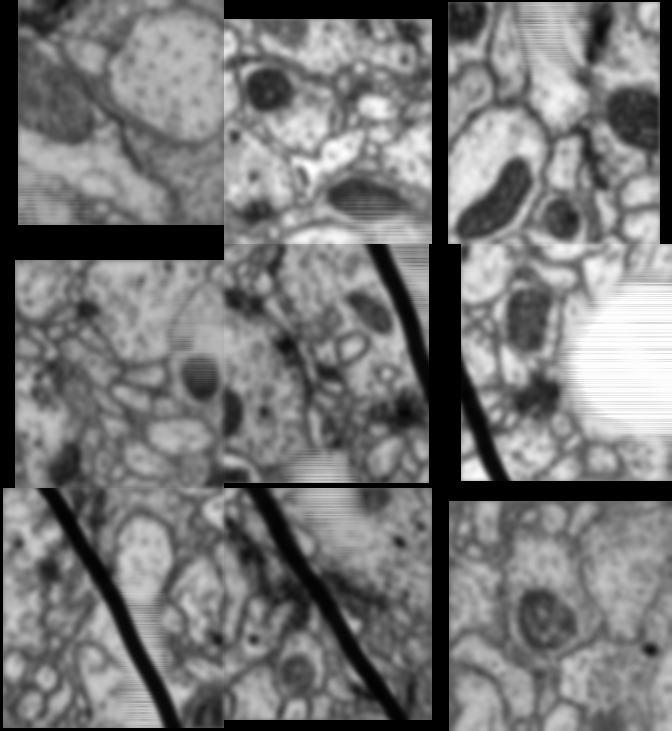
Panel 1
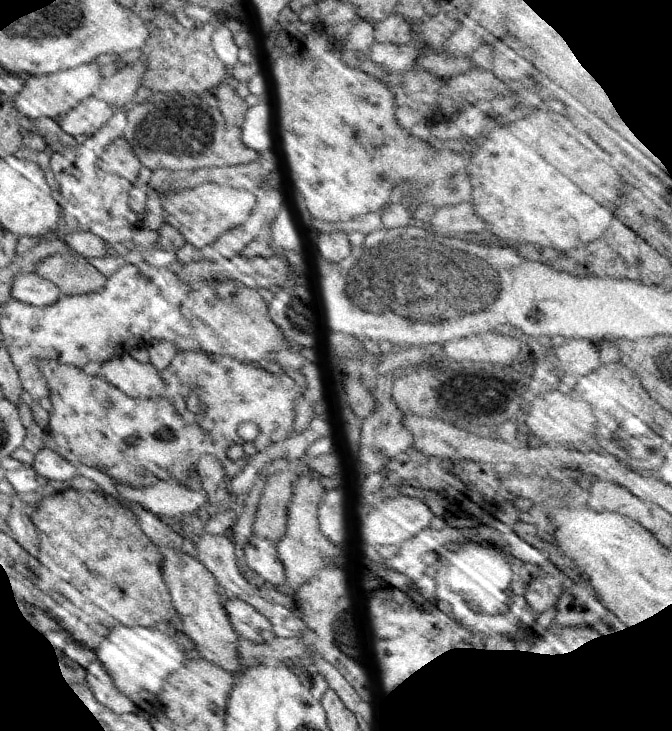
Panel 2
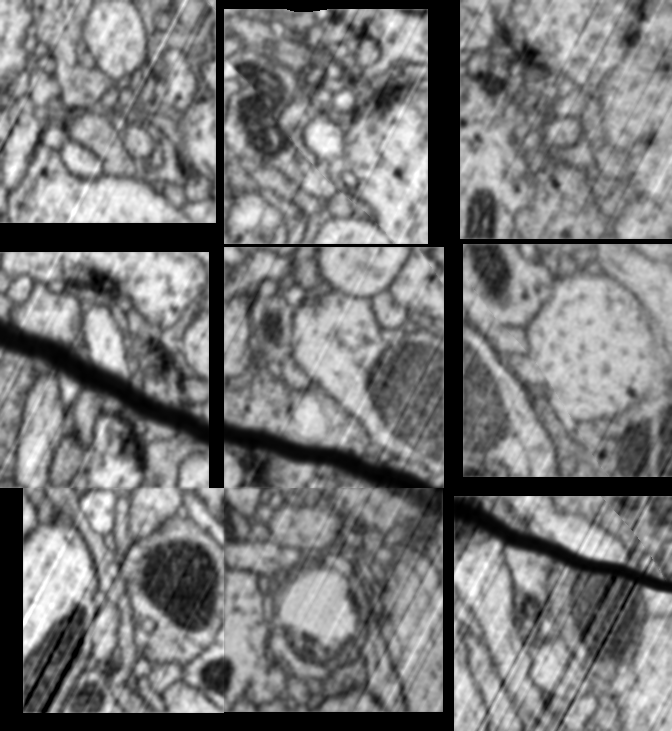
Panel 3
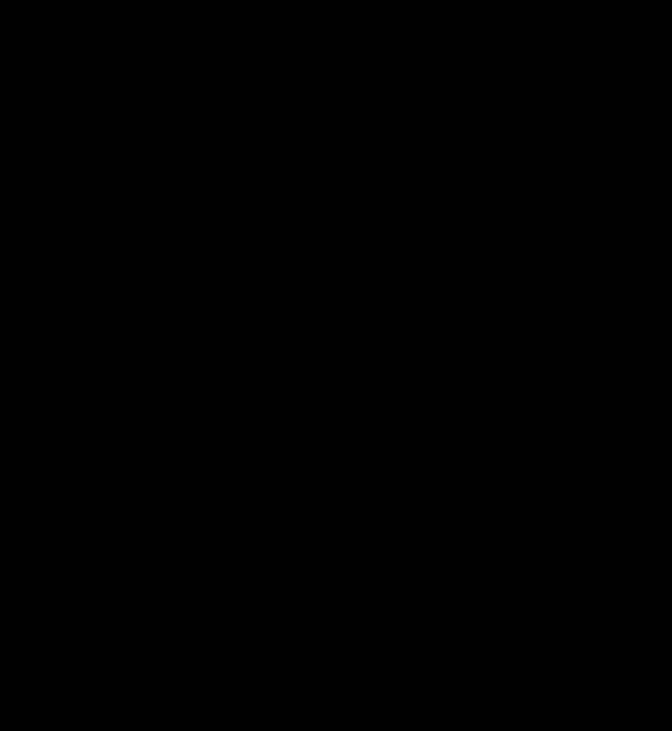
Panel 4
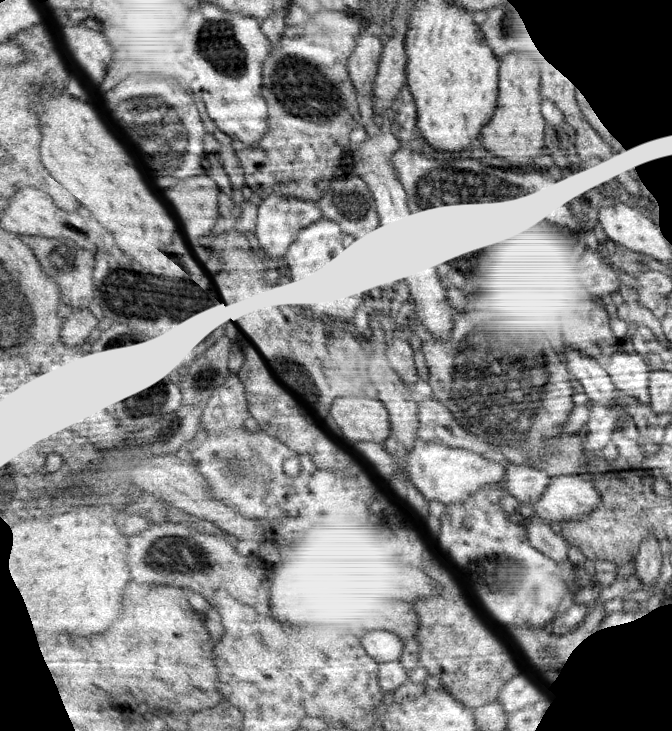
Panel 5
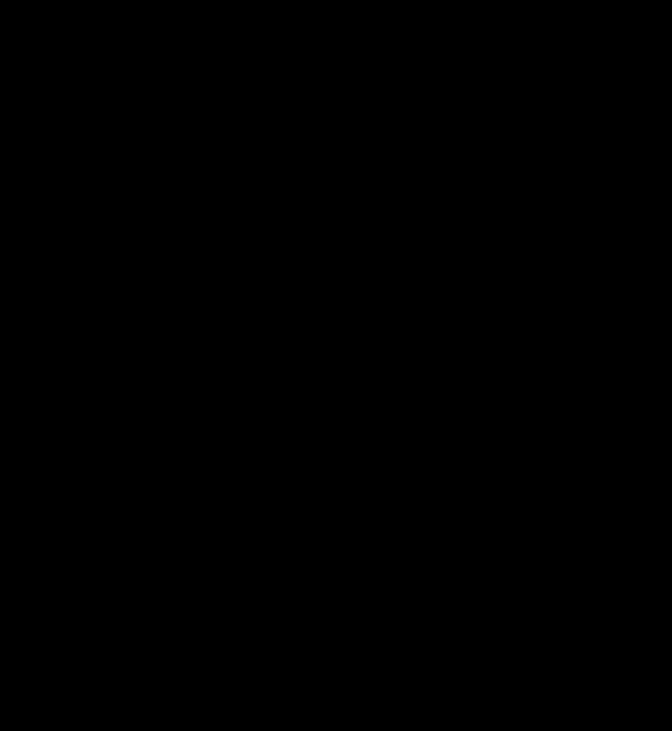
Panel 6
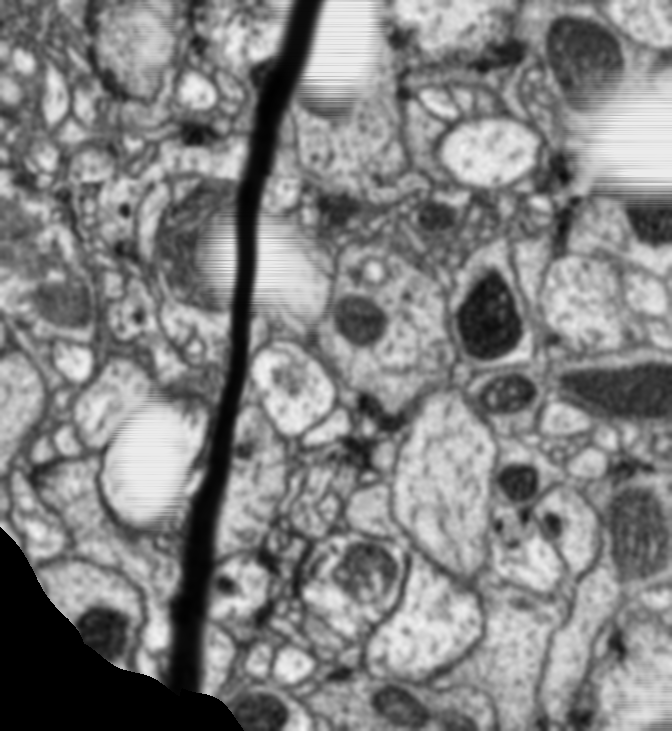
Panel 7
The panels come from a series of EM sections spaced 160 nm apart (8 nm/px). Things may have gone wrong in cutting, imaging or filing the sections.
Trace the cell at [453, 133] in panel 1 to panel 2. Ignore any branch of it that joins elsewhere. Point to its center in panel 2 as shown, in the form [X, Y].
[195, 696]

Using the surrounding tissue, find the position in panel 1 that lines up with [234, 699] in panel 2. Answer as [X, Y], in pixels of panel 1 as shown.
[491, 84]

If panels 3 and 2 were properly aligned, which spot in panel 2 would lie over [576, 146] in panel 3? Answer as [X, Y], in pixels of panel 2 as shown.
[419, 21]

